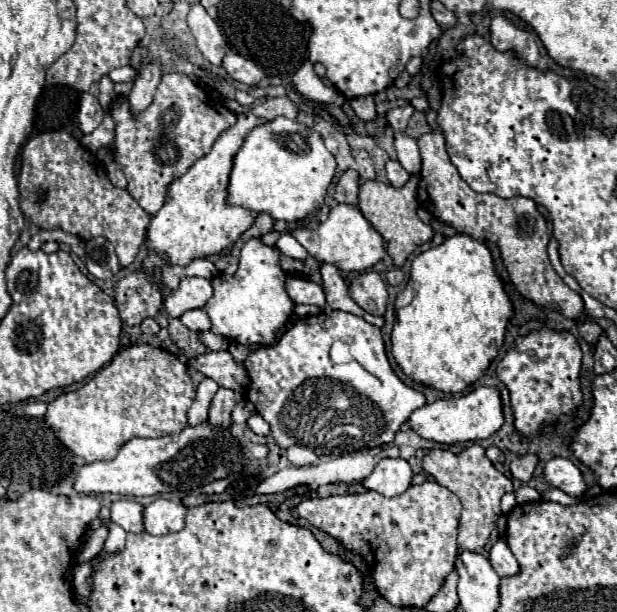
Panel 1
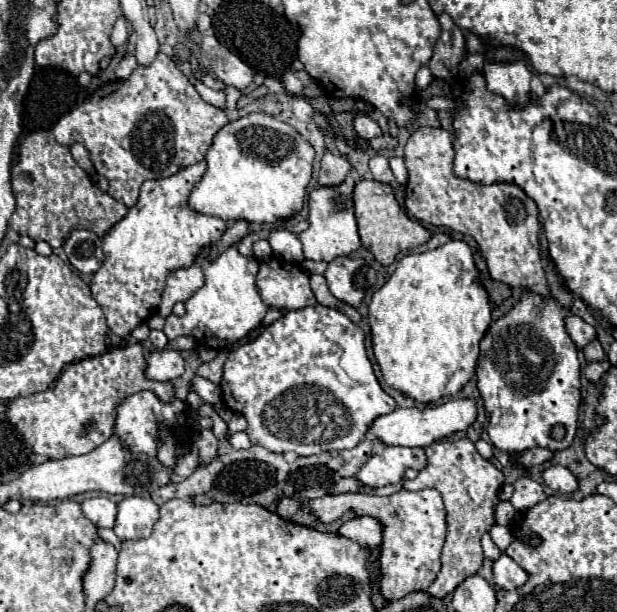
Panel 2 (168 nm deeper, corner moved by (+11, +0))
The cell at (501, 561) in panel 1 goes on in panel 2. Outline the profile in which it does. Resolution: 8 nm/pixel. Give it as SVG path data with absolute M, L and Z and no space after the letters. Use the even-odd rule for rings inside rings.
M503 554L499 560L493 562L493 574L495 574L495 584L501 590L517 590L527 582L527 572L515 564L507 554Z

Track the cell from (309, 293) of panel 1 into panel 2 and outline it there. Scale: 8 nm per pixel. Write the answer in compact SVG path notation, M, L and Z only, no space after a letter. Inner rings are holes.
M279 256L259 264L255 286L269 308L301 310L317 304L309 286L309 274Z

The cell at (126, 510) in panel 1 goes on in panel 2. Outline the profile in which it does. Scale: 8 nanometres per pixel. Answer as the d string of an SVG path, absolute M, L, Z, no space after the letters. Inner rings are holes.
M105 496L87 498L81 502L81 512L99 528L113 528L113 520L117 516L117 504Z

